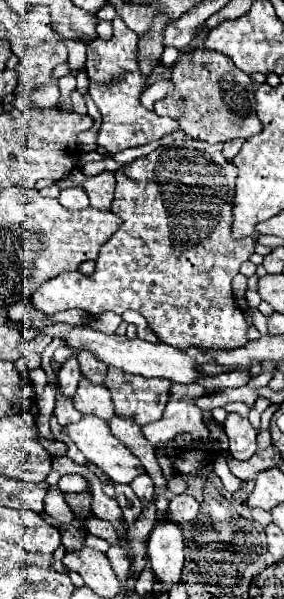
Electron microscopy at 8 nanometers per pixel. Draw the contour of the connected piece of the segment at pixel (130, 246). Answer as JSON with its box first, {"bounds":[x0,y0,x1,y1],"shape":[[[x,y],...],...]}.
{"bounds":[33,140,255,350],"shape":[[[175,140],[169,146],[159,146],[133,164],[121,166],[115,172],[117,186],[111,212],[117,214],[123,224],[115,236],[101,246],[97,270],[91,276],[63,272],[43,282],[33,294],[33,306],[49,316],[69,308],[81,308],[87,314],[101,314],[107,310],[123,314],[133,308],[145,316],[159,340],[169,346],[205,346],[207,350],[243,346],[243,342],[247,342],[247,322],[235,304],[231,280],[239,274],[239,266],[255,252],[255,240],[235,240],[231,236],[235,178],[235,164],[231,164],[221,150],[213,150],[213,146],[201,140]]]}

